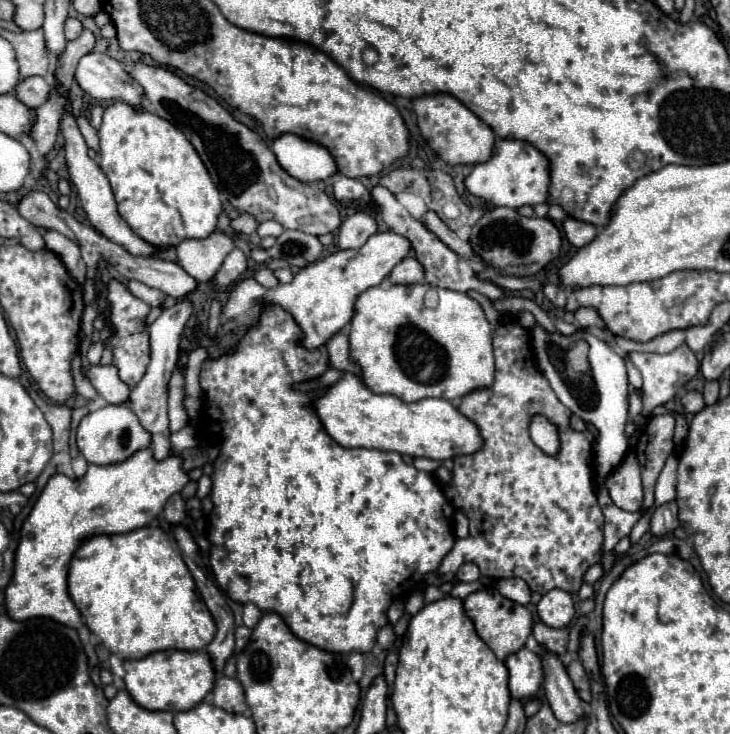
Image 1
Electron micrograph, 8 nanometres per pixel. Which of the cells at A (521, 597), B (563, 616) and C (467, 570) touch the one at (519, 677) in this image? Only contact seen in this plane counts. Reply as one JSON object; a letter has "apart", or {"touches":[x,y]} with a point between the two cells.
{"A":"apart","B":"apart","C":"apart"}

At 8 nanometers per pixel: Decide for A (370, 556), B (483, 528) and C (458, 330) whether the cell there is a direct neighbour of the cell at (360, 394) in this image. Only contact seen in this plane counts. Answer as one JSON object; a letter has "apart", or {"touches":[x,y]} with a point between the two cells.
{"A":{"touches":[337,442]},"B":{"touches":[477,429]},"C":{"touches":[399,397]}}

